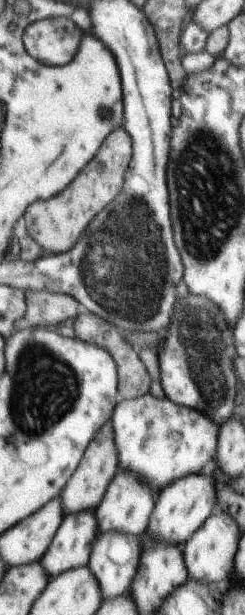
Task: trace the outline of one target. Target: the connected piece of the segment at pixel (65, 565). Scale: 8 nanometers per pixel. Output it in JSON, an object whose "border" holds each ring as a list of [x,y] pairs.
{"border":[[[95,510],[66,515],[50,549],[40,560],[47,568],[47,574],[55,577],[88,566],[99,534],[99,518]]]}

